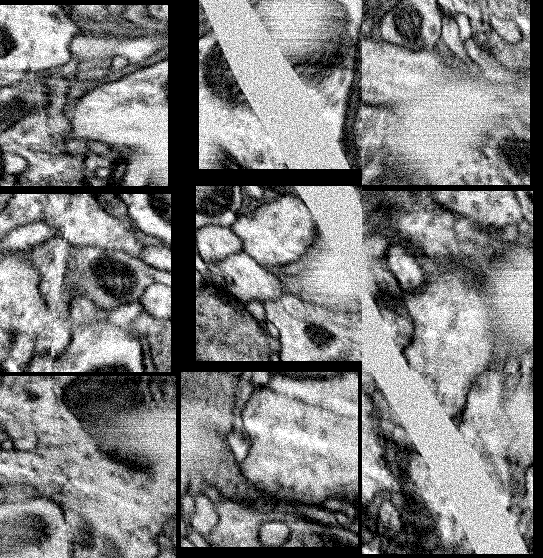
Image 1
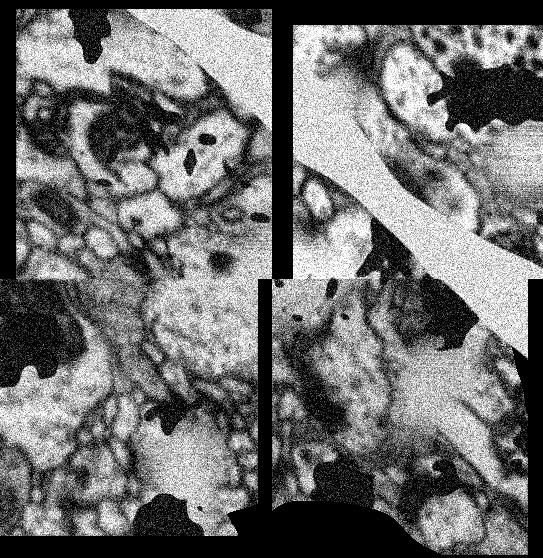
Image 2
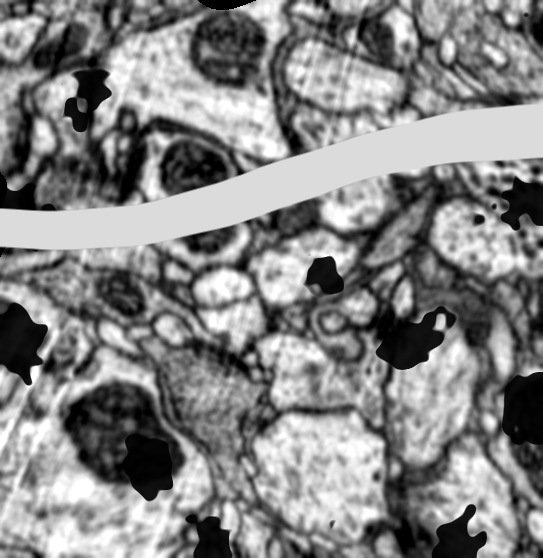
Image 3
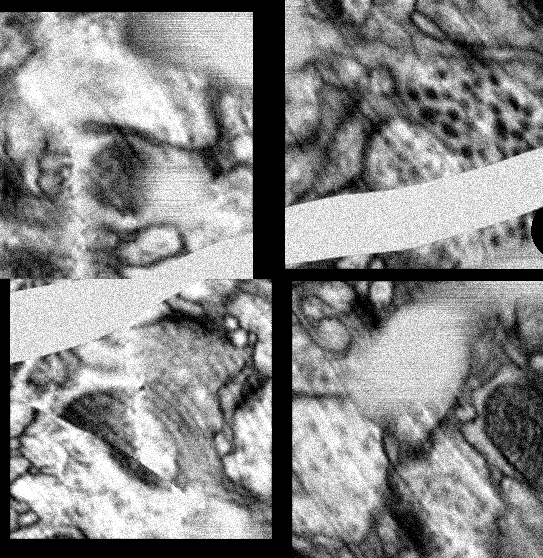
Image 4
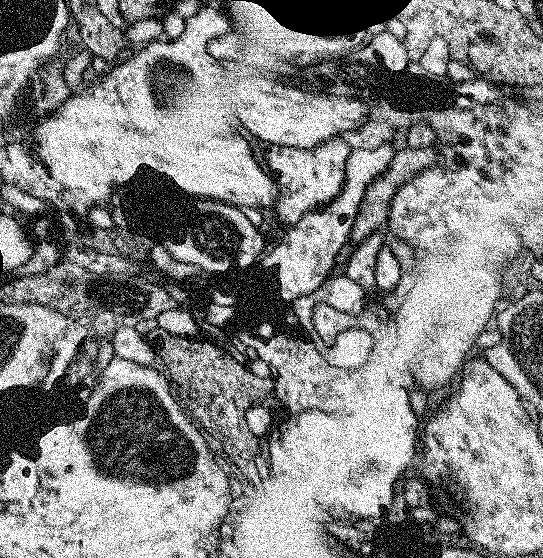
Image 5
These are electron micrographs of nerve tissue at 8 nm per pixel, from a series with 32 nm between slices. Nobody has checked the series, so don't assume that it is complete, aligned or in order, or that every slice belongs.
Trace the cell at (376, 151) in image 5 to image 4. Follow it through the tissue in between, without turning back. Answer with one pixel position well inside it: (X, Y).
(223, 217)

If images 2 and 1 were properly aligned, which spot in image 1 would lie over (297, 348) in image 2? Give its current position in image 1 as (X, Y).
(397, 456)

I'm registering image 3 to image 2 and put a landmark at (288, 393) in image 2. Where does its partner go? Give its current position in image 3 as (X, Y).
(386, 537)

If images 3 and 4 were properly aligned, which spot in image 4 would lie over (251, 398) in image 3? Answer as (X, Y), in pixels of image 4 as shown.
(234, 366)

